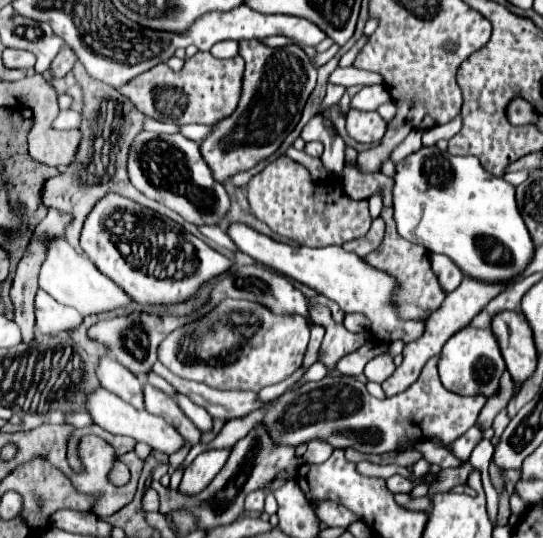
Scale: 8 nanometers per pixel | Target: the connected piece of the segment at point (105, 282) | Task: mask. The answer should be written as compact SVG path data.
M54 239L50 243L48 257L42 263L38 283L58 303L74 307L82 315L112 313L112 311L124 309L132 303L130 295L126 295L126 291L122 291L122 287L116 287L116 283L110 277L102 275L102 271L98 271L84 253L78 253L74 247L70 247L66 239Z

